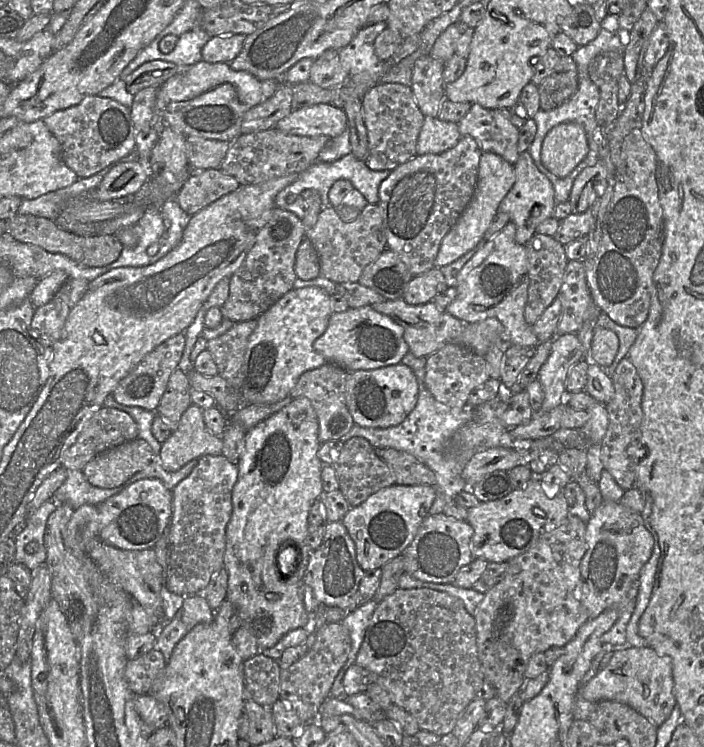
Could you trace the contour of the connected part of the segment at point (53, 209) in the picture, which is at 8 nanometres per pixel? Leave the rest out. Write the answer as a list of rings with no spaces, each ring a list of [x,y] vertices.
[[[136,149],[131,152],[130,154],[126,155],[125,157],[121,158],[119,161],[113,163],[112,165],[109,165],[108,167],[104,168],[100,172],[96,173],[95,175],[88,177],[88,178],[79,178],[76,182],[71,184],[70,186],[67,186],[65,188],[61,188],[59,190],[55,190],[52,192],[49,192],[47,194],[44,194],[38,198],[34,199],[22,199],[21,205],[18,208],[18,213],[22,215],[30,214],[38,217],[47,218],[49,220],[55,221],[55,219],[58,217],[58,215],[61,212],[61,209],[65,206],[65,204],[73,199],[78,197],[84,192],[90,191],[91,189],[96,189],[100,182],[103,180],[105,175],[110,171],[110,169],[117,164],[118,162],[130,162],[130,161],[139,161],[140,158],[137,154]]]

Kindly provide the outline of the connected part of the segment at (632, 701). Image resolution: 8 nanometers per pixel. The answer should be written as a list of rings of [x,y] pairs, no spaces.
[[[626,644],[623,647],[613,648],[615,648],[614,654],[609,664],[600,669],[586,685],[580,686],[578,694],[593,703],[616,701],[628,705],[658,728],[670,717],[676,705],[670,660],[658,655],[651,647],[632,647]]]

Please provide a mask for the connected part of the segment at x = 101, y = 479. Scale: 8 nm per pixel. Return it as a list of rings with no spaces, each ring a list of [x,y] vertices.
[[[136,438],[100,453],[86,464],[82,472],[91,485],[112,489],[143,471],[153,457],[149,443]]]

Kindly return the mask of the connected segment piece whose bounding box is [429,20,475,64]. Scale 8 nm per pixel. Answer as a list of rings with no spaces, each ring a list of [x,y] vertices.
[[[460,20],[451,24],[436,39],[429,55],[444,64],[455,55],[466,59],[474,37],[474,29]]]

